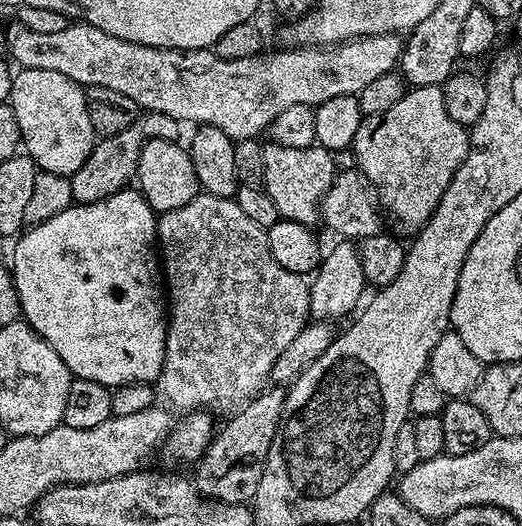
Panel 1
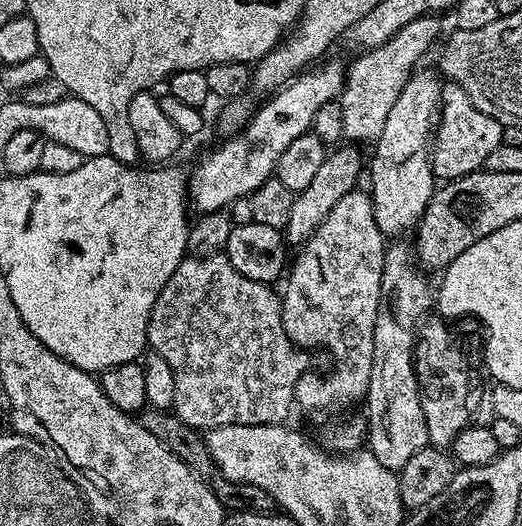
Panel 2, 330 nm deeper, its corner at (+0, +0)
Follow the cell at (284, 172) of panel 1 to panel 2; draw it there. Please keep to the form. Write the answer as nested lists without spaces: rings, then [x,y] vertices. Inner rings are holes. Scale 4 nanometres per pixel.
[[[357,190],[346,194],[330,214],[314,230],[314,234],[295,253],[286,272],[288,285],[282,291],[283,322],[286,334],[293,344],[301,350],[325,348],[336,359],[336,376],[333,380],[319,380],[316,376],[301,376],[296,387],[295,403],[312,412],[332,408],[335,404],[348,404],[351,400],[367,397],[370,382],[370,366],[374,358],[374,322],[378,318],[378,306],[382,294],[382,270],[384,269],[384,250],[386,238],[374,222],[372,197],[367,191]]]

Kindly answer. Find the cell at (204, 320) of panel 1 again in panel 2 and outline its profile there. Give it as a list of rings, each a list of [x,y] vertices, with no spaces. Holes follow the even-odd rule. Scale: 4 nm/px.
[[[217,254],[215,256],[189,255],[180,263],[178,270],[174,270],[174,274],[170,278],[170,282],[166,282],[162,294],[158,294],[148,323],[148,348],[162,354],[162,358],[166,358],[167,364],[170,365],[170,370],[174,370],[174,402],[172,403],[174,415],[182,422],[189,424],[191,428],[207,430],[231,424],[284,424],[287,421],[288,411],[294,408],[296,387],[301,376],[306,372],[306,368],[304,368],[305,353],[297,348],[286,334],[282,300],[277,293],[275,296],[272,291],[273,289],[269,285],[254,282],[250,278],[238,274],[238,270],[234,270],[234,266],[230,266],[227,256]]]

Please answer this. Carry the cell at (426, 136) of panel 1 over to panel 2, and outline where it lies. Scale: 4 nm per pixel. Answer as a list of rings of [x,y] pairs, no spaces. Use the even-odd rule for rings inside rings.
[[[445,83],[440,89],[440,118],[434,125],[430,149],[433,176],[437,181],[447,182],[481,171],[486,158],[490,158],[490,150],[502,143],[504,129],[503,124],[490,118],[490,114],[482,114],[482,110],[470,102],[470,94],[466,94],[462,86]]]

